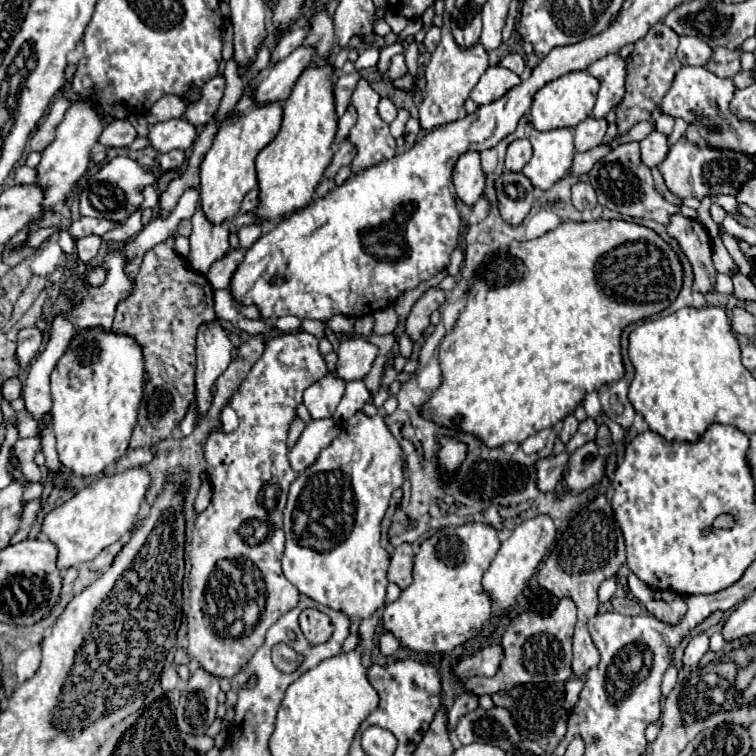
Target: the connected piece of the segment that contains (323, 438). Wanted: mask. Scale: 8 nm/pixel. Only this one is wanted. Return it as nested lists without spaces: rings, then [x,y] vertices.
[[[332,418],[310,422],[302,432],[298,444],[288,454],[292,470],[304,472],[308,466],[312,466],[318,460],[322,448],[326,448],[334,438],[336,438],[336,422]]]

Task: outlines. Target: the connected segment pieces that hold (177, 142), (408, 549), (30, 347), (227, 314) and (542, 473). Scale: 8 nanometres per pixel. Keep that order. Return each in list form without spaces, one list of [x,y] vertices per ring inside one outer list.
[[[176,118],[168,122],[154,124],[150,128],[150,142],[158,152],[170,152],[174,148],[188,150],[196,140],[196,126],[186,118]]]
[[[400,544],[392,558],[388,568],[388,582],[398,584],[402,590],[412,584],[412,566],[414,566],[414,550],[410,544]]]
[[[24,328],[18,332],[18,358],[22,362],[30,362],[42,348],[44,344],[44,336],[38,328]]]
[[[214,290],[214,308],[216,316],[225,321],[231,321],[238,312],[228,290]]]
[[[562,452],[558,456],[550,456],[550,458],[542,458],[538,464],[538,488],[542,492],[558,490],[564,474],[568,470],[568,462],[570,462],[568,452]]]

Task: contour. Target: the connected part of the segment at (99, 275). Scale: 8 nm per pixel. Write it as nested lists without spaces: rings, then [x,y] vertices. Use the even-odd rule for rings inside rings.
[[[94,266],[94,268],[90,270],[90,274],[86,276],[86,280],[88,280],[88,284],[94,286],[94,288],[102,286],[104,280],[106,280],[106,268],[104,268],[104,266]]]

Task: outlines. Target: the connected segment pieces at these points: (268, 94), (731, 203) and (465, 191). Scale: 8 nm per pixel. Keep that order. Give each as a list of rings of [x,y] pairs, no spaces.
[[[298,46],[288,58],[280,60],[276,66],[272,66],[259,72],[256,78],[256,92],[254,100],[258,104],[272,104],[272,102],[284,102],[302,70],[312,62],[314,52],[310,48]]]
[[[716,196],[716,204],[722,206],[728,214],[740,214],[740,204],[734,196]]]
[[[466,152],[464,156],[460,156],[460,160],[456,162],[456,168],[454,168],[452,182],[454,182],[456,196],[466,206],[472,208],[482,198],[484,186],[486,186],[486,176],[482,172],[478,152]]]

